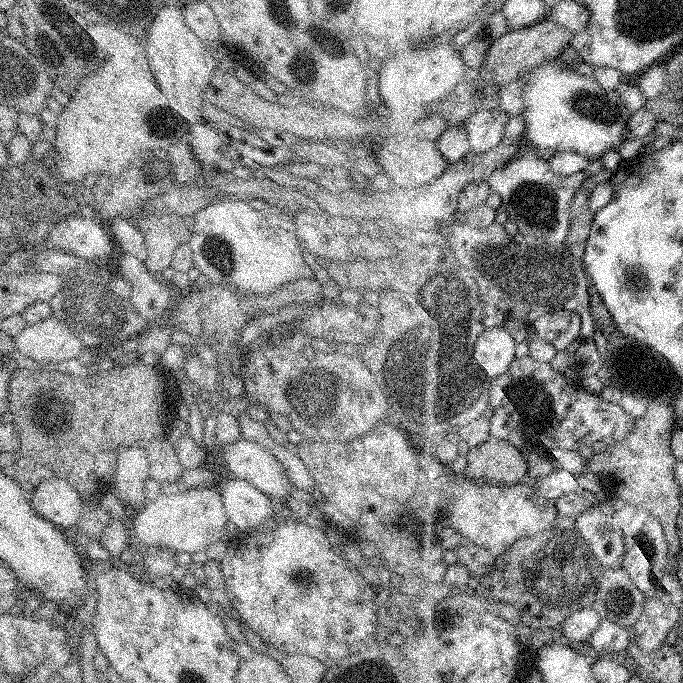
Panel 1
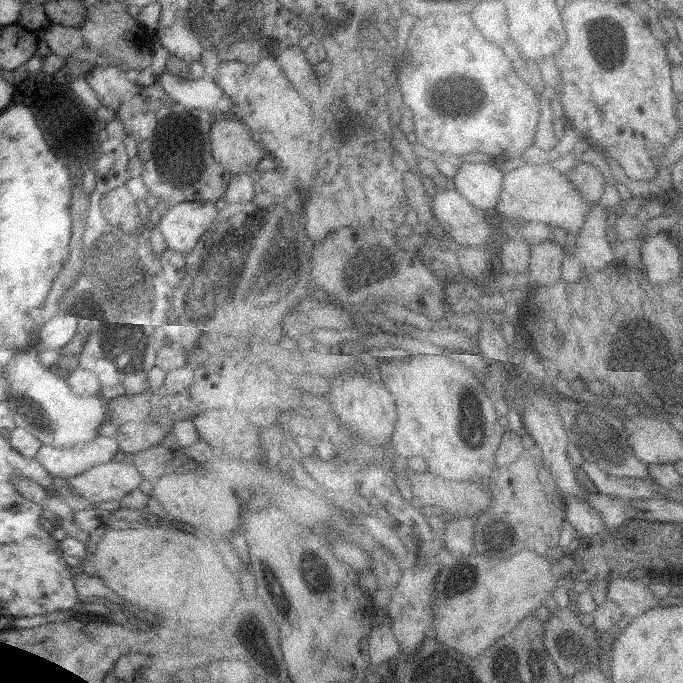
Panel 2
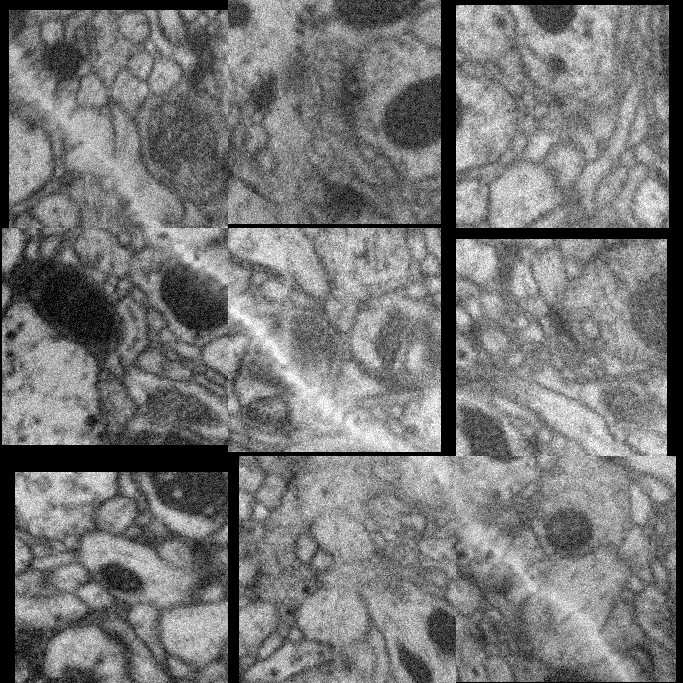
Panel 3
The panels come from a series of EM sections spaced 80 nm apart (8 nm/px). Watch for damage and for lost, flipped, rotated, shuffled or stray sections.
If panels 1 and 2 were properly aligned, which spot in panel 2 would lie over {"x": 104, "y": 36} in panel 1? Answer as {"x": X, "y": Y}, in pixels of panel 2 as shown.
{"x": 468, "y": 637}

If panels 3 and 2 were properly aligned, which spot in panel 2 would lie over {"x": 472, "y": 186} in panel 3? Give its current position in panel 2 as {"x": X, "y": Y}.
{"x": 486, "y": 172}

